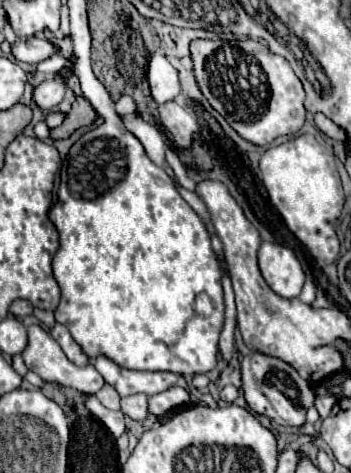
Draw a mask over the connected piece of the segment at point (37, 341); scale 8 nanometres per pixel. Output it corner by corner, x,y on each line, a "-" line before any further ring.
30,326
28,328
28,346
22,352
22,358
24,358
24,364
28,366
28,370
36,372
42,380
74,388
74,390
78,390
82,394
96,394
102,388
102,384
104,384
104,378
98,374
98,370
92,364
88,364
84,368
72,364
66,358
66,354
62,352
62,348
58,346
58,342
40,326

